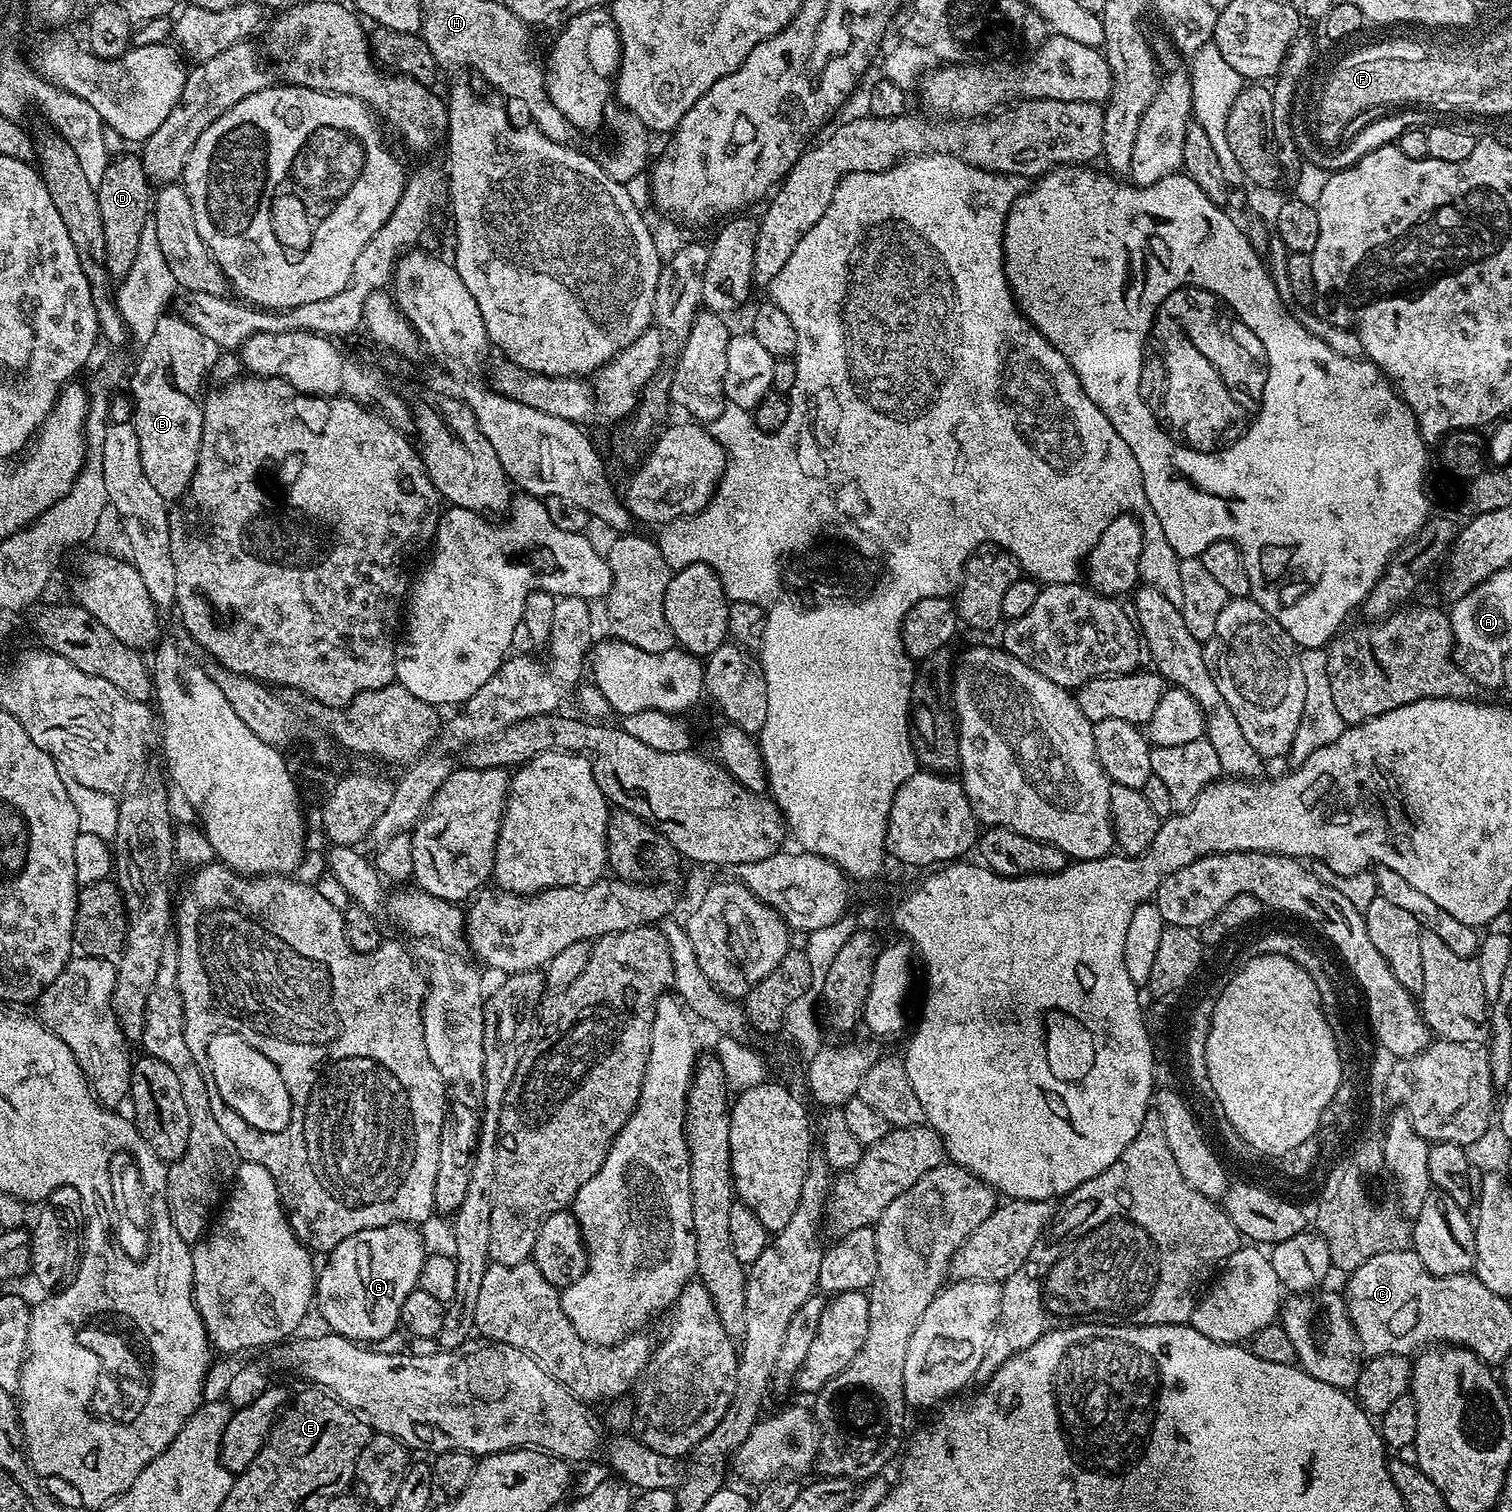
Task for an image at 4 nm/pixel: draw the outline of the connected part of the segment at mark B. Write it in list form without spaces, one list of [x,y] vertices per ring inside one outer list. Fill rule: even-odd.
[[[165,314],[158,318],[158,326],[154,330],[150,342],[139,349],[140,361],[136,364],[136,373],[132,376],[132,408],[136,411],[134,430],[138,434],[138,446],[142,454],[142,470],[146,470],[146,478],[150,478],[154,490],[162,494],[165,502],[176,502],[187,492],[194,478],[194,470],[198,466],[198,450],[202,442],[202,391],[204,376],[210,372],[210,345],[198,329],[186,322],[179,314]]]

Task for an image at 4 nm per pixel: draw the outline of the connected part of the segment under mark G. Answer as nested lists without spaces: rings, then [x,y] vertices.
[[[391,1224],[390,1226],[378,1226],[377,1228],[367,1228],[358,1234],[354,1234],[350,1238],[346,1238],[341,1244],[332,1252],[327,1253],[324,1264],[324,1269],[319,1269],[316,1278],[316,1295],[314,1297],[315,1307],[320,1307],[320,1316],[329,1324],[331,1331],[337,1336],[345,1336],[348,1340],[355,1340],[365,1346],[371,1345],[372,1340],[384,1340],[392,1331],[397,1331],[400,1323],[400,1307],[402,1302],[406,1302],[406,1294],[410,1294],[415,1290],[420,1282],[420,1271],[424,1265],[424,1257],[426,1249],[424,1249],[424,1240],[419,1236],[417,1229],[410,1224]]]

